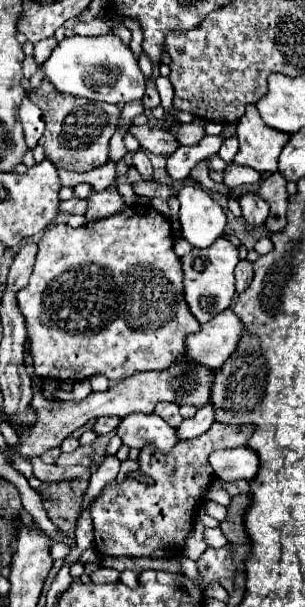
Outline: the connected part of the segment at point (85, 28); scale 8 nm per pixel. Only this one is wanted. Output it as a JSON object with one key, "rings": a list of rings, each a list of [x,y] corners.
{"rings":[[[100,18],[93,19],[89,22],[79,22],[74,28],[75,34],[91,37],[97,37],[101,33],[109,33],[109,31],[111,31],[111,27],[105,21],[101,21]]]}

